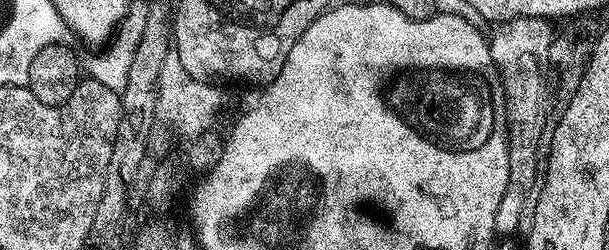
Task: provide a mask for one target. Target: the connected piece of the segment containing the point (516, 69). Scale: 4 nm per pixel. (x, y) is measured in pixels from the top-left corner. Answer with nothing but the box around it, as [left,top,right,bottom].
[488,16,555,234]

